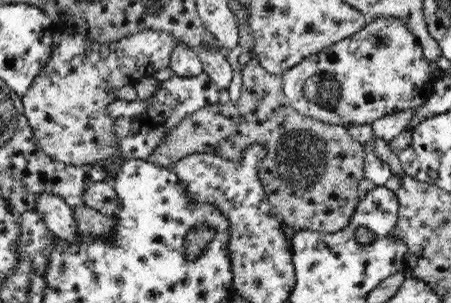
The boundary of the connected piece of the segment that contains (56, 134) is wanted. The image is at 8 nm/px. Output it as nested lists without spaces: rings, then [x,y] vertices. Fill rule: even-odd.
[[[142,30],[110,44],[94,42],[78,32],[63,32],[55,35],[53,44],[51,60],[21,99],[34,144],[54,162],[97,166],[112,179],[124,160],[114,129],[117,120],[110,115],[110,104],[119,99],[118,92],[124,86],[138,84],[140,78],[166,68],[178,42],[169,33]]]

